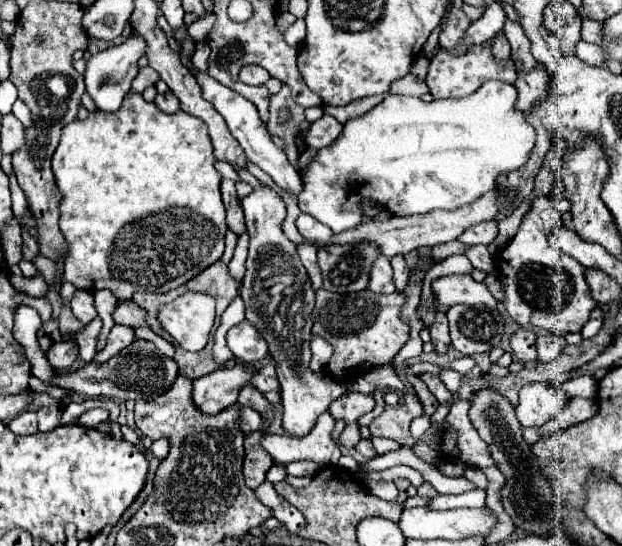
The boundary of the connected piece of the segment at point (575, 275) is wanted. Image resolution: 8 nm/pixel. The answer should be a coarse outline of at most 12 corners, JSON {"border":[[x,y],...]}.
{"border":[[536,197],[498,251],[510,317],[580,331],[598,303],[584,267],[548,243],[560,225]]}

